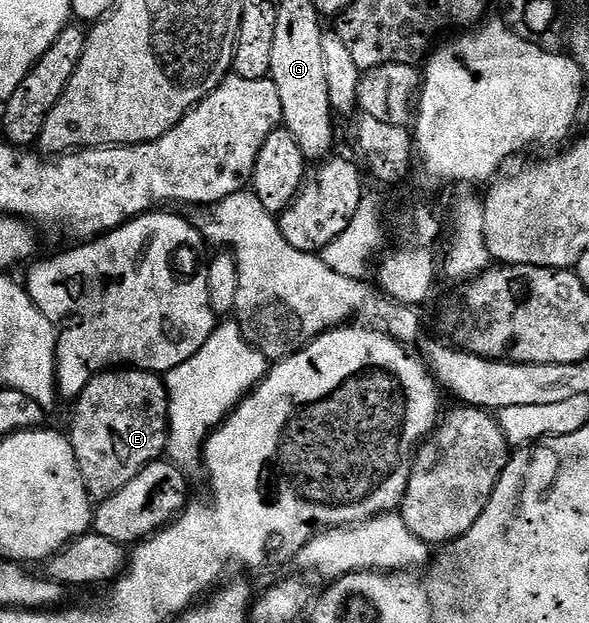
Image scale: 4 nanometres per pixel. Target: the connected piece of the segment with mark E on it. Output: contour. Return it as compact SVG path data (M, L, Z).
M139 368L103 371L87 382L72 408L73 421L67 427L67 435L75 450L75 462L79 462L85 489L94 501L111 498L111 494L123 490L139 470L166 455L169 447L169 391L158 373L142 372Z

